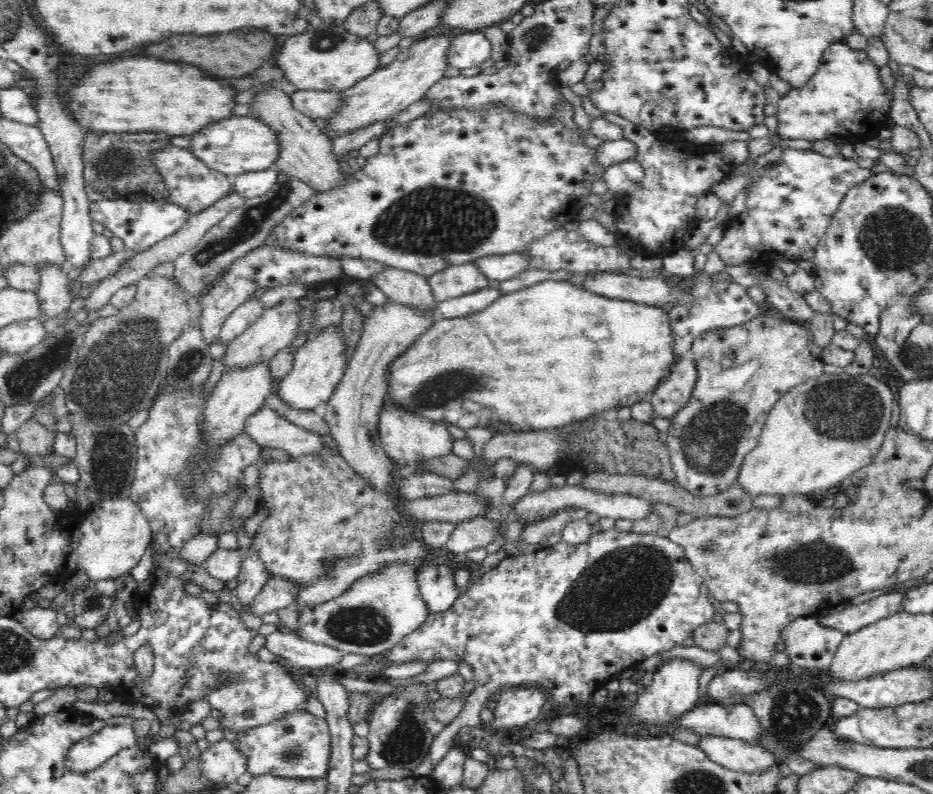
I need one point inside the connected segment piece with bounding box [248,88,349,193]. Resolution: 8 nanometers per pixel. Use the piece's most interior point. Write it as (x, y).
(305, 152)

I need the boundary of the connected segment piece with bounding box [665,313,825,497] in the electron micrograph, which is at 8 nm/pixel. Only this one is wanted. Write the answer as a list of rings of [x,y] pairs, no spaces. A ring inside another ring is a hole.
[[[765,313],[730,328],[712,328],[693,340],[689,355],[697,369],[696,384],[690,400],[670,419],[665,441],[680,487],[696,497],[708,497],[727,492],[737,484],[744,460],[748,452],[756,448],[765,420],[779,398],[792,387],[825,373],[825,364],[812,355],[810,345],[811,336],[806,325],[788,319],[772,319]],[[726,356],[735,356],[731,368],[724,368],[722,364]]]

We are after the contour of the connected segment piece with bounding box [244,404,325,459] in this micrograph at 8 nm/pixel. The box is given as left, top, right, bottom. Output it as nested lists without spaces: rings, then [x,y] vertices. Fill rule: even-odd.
[[[265,404],[246,421],[244,431],[261,447],[284,450],[290,459],[316,455],[324,448],[319,434],[292,424]]]

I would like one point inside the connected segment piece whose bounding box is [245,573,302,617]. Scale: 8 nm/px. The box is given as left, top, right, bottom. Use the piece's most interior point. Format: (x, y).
(278, 593)

